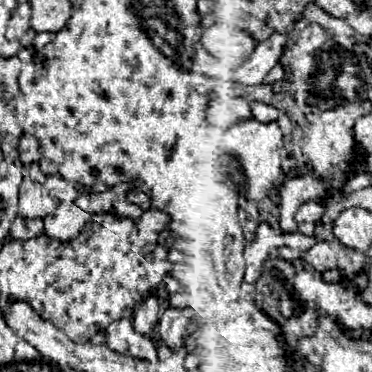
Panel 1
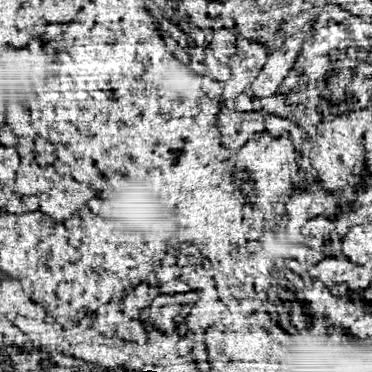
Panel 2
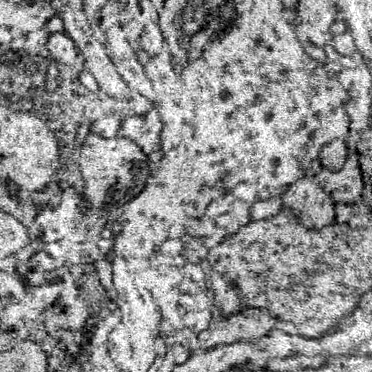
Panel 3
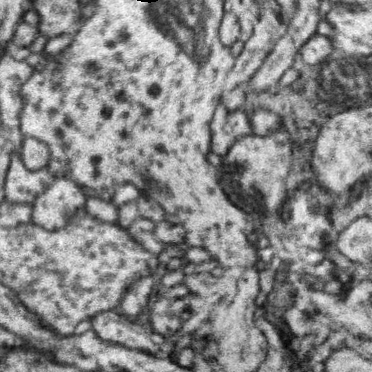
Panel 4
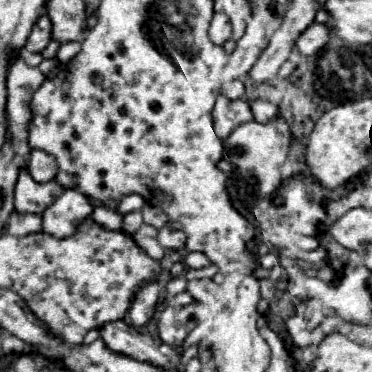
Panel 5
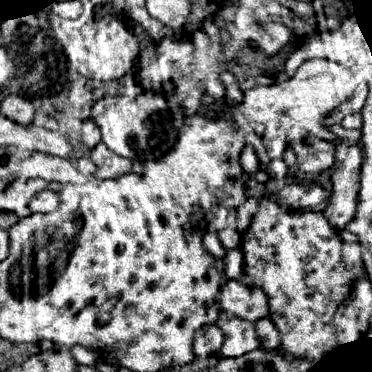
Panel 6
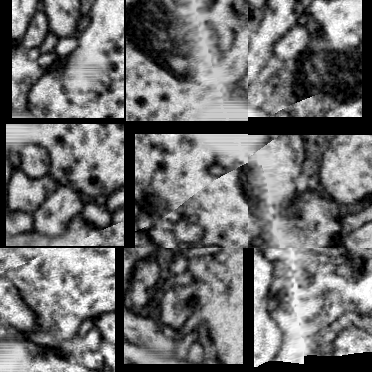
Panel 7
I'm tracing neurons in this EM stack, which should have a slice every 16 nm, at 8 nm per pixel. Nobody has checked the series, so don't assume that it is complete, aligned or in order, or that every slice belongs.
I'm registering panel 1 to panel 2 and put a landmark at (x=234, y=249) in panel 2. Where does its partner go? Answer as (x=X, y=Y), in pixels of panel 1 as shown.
(x=229, y=241)

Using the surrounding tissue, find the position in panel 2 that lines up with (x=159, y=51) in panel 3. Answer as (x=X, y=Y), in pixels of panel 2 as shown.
(x=217, y=58)

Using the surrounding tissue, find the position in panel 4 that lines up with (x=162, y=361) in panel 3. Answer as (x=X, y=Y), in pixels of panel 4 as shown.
(x=206, y=364)

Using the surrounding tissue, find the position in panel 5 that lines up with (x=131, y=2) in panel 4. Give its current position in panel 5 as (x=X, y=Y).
(x=128, y=16)

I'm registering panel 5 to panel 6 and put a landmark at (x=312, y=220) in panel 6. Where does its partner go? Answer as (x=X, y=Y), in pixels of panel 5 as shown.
(x=118, y=307)

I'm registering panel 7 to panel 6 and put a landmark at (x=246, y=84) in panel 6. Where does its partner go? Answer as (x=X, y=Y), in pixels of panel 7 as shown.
(x=280, y=266)

